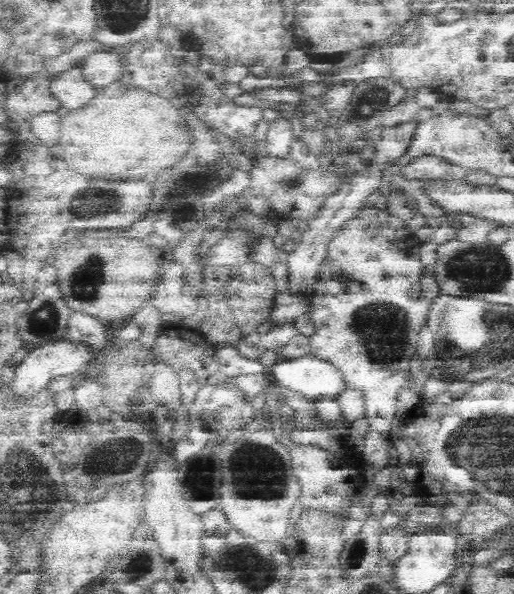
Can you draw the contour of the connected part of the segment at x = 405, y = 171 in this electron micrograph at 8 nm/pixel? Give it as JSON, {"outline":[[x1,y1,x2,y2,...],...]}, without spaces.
{"outline":[[423,155,423,157,413,159,409,165,400,169,400,172,405,179,445,179,445,181,451,181,465,179,465,175,469,171,464,167,447,163,440,157]]}

